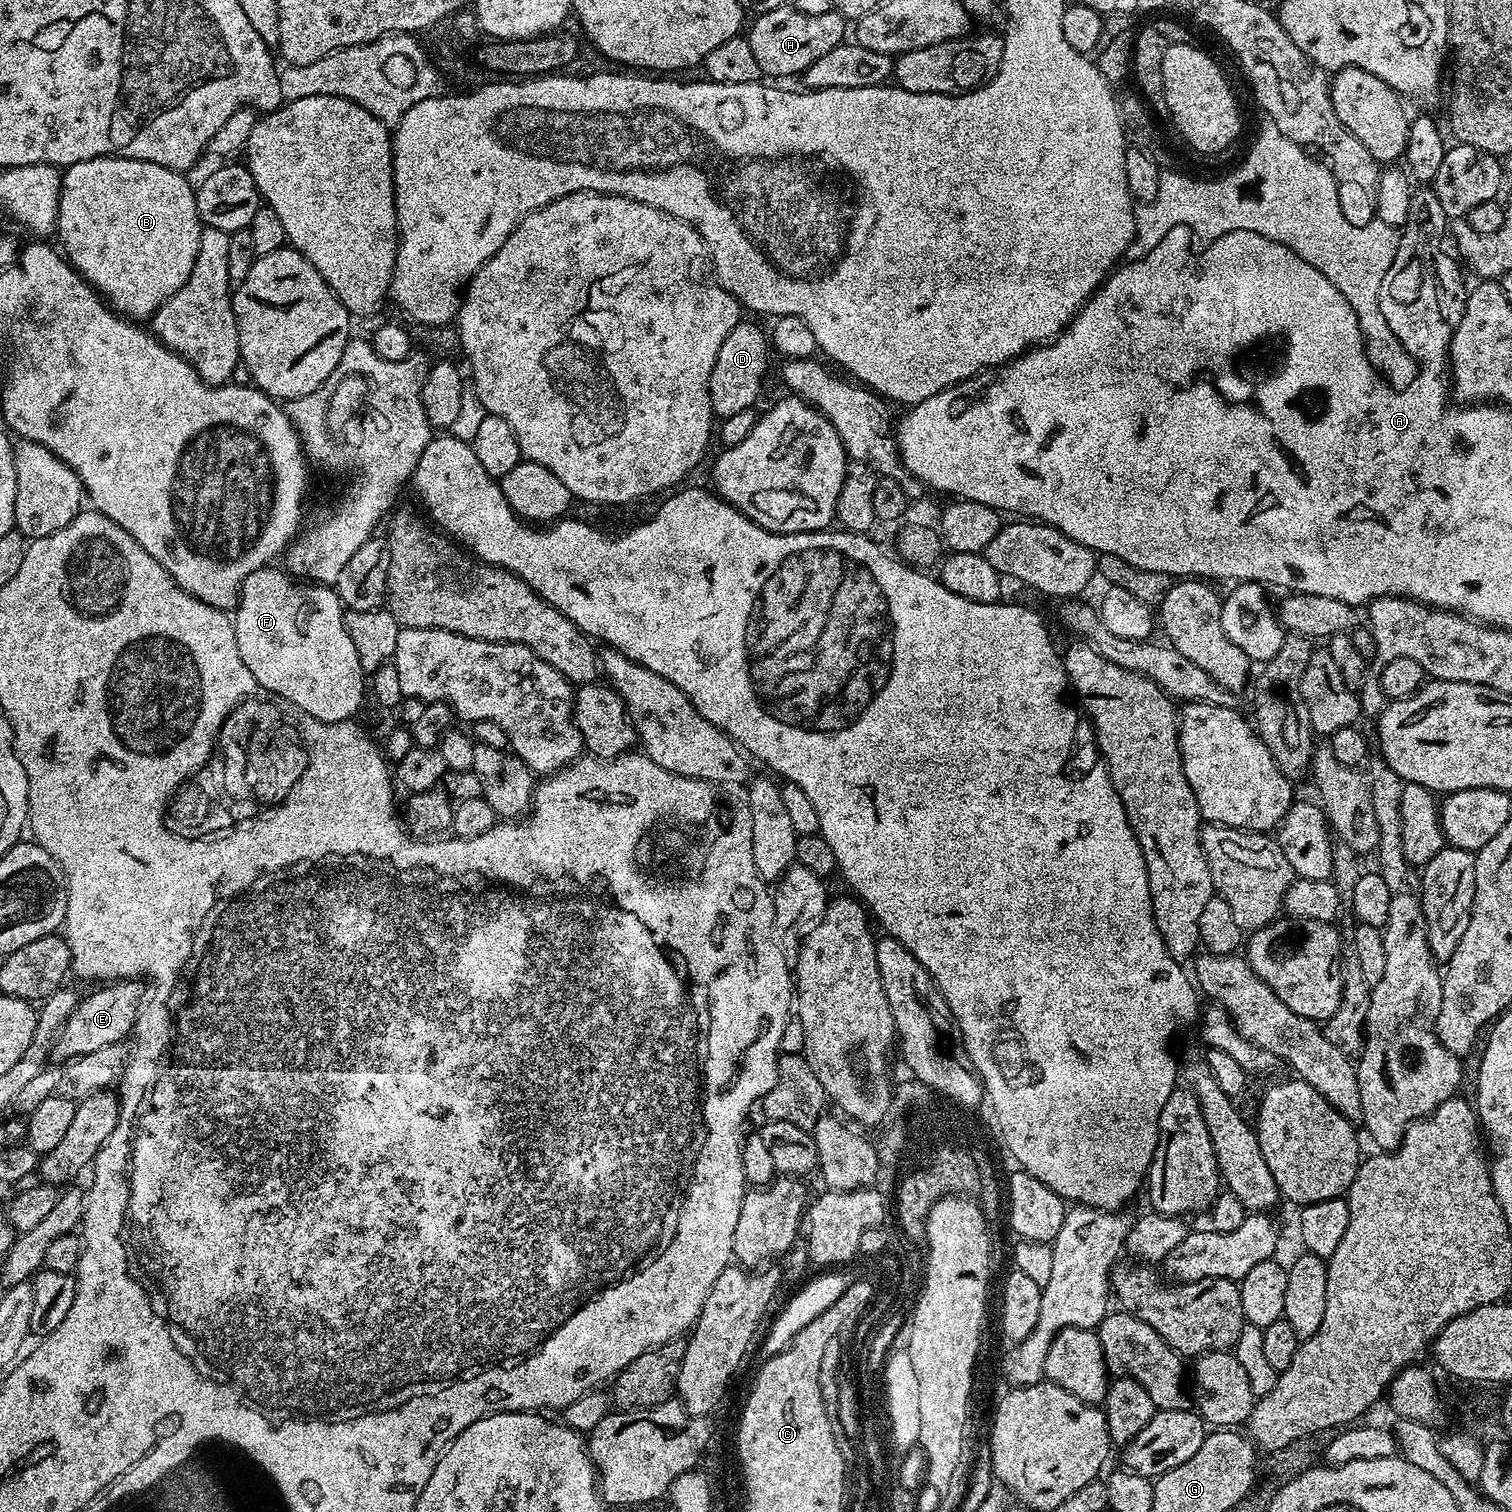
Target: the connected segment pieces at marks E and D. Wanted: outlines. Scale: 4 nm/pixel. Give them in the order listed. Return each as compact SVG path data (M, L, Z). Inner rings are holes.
M108 982L97 987L100 988L97 992L85 995L70 1014L66 1026L62 1026L52 1047L51 1059L67 1062L77 1056L94 1054L94 1050L102 1050L102 1046L121 1043L135 1029L136 1017L140 1014L142 999L138 985L136 982Z
M741 322L726 334L726 342L718 349L718 358L714 358L714 370L710 370L710 402L717 417L739 414L756 404L768 372L768 352L770 356L769 337L756 324Z

